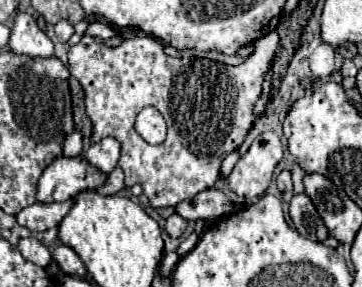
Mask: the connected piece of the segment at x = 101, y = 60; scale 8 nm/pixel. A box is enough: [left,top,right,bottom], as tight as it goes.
[69,31,279,207]

